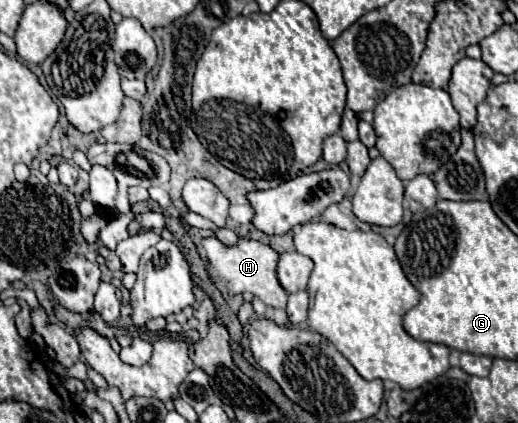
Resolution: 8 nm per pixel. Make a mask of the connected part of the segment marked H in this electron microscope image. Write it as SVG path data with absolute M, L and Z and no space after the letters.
M206 236L200 240L198 252L204 262L208 262L208 272L218 288L226 288L228 294L244 294L252 292L256 298L260 298L266 306L272 308L286 308L288 294L278 284L276 278L276 264L278 264L278 252L274 252L268 244L250 240L250 238L238 238L234 246L226 246L216 236Z

